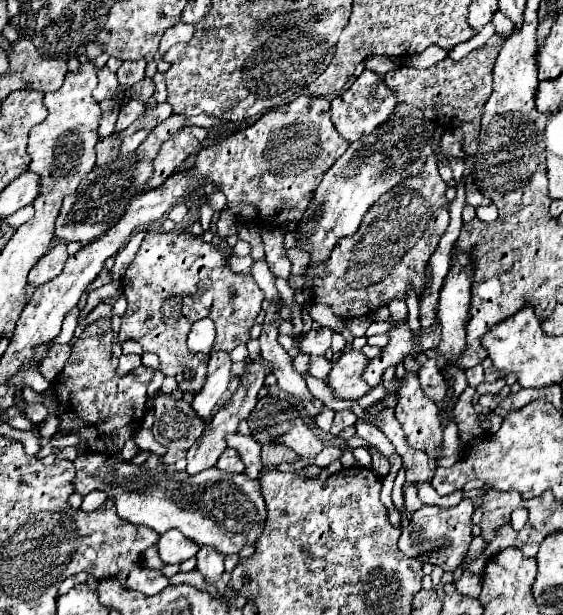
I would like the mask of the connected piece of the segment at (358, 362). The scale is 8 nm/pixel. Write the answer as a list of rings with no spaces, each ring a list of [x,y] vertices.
[[[348,351],[344,353],[338,363],[332,365],[330,379],[326,381],[336,397],[340,399],[360,399],[364,397],[372,387],[366,387],[366,381],[362,379],[362,373],[370,359],[362,351]]]

